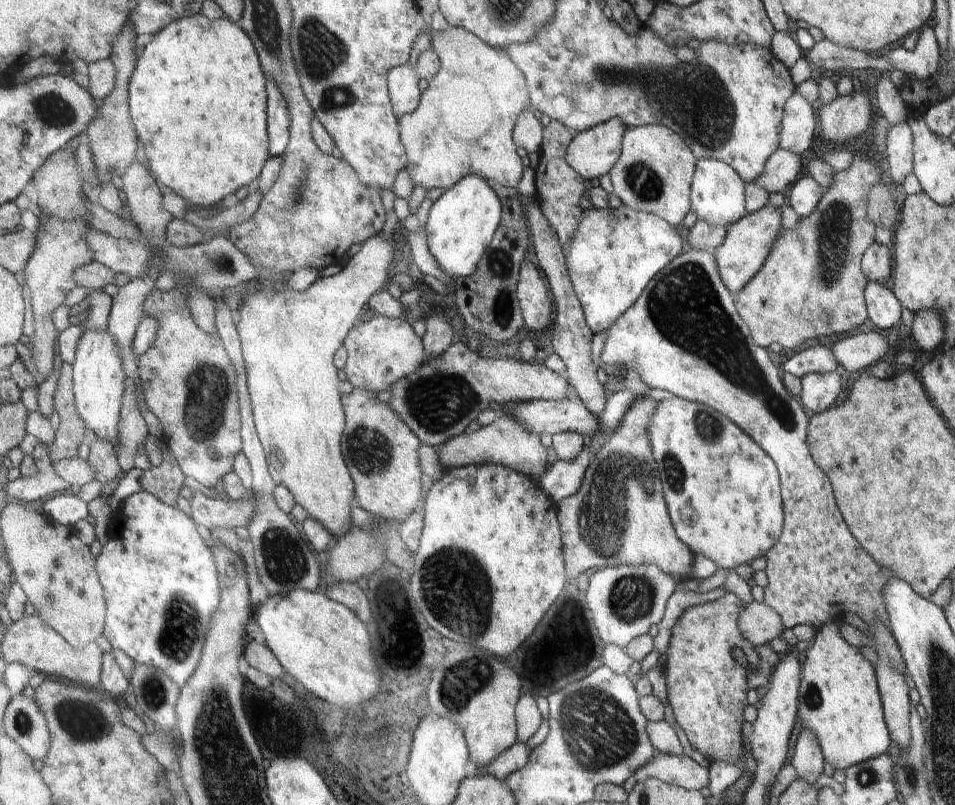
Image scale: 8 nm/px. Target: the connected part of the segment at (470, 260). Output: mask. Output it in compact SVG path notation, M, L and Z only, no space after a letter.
M469 174L461 183L447 189L434 202L427 222L429 248L441 268L451 278L473 276L477 271L481 258L491 247L493 238L503 220L503 208L499 194L489 184L489 180L481 174Z

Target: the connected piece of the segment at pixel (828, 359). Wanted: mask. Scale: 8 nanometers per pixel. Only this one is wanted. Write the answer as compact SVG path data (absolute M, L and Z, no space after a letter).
M816 345L793 354L785 361L780 373L791 374L800 380L805 374L834 372L835 368L837 368L837 362L827 346Z

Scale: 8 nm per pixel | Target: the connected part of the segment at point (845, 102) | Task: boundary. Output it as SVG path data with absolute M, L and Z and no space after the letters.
M863 84L861 92L853 90L847 96L833 98L829 104L821 104L817 116L819 118L821 138L825 142L831 143L834 148L840 148L843 142L849 142L849 140L853 140L853 136L861 135L869 126L869 120L871 120L872 110L868 97Z

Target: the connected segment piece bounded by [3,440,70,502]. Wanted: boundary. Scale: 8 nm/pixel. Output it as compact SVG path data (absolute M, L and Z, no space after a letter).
M38 440L32 455L38 468L36 474L3 483L6 489L3 493L23 502L48 499L60 493L69 493L70 484L55 472L47 444Z

